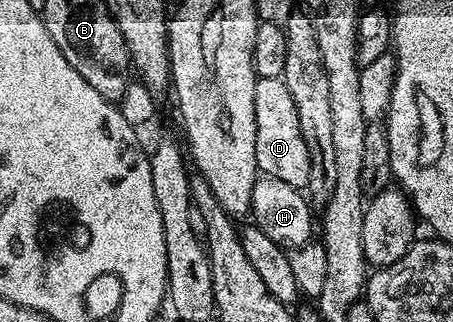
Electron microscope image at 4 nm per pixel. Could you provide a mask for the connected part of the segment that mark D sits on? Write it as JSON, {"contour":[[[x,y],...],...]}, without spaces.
{"contour":[[[259,78],[255,83],[255,119],[257,120],[257,164],[259,174],[285,180],[290,186],[306,187],[309,180],[309,148],[305,148],[305,136],[301,136],[301,124],[297,121],[297,104],[289,96],[282,78]]]}

